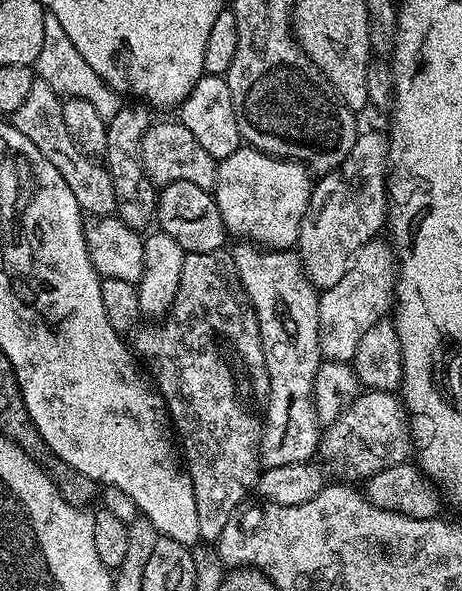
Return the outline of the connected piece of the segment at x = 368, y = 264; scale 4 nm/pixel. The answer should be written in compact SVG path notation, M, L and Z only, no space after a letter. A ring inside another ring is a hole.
M376 238L361 246L351 258L350 266L341 274L337 286L322 289L319 296L319 351L327 362L351 362L355 351L365 338L365 330L388 315L393 304L397 279L397 258L386 239Z

